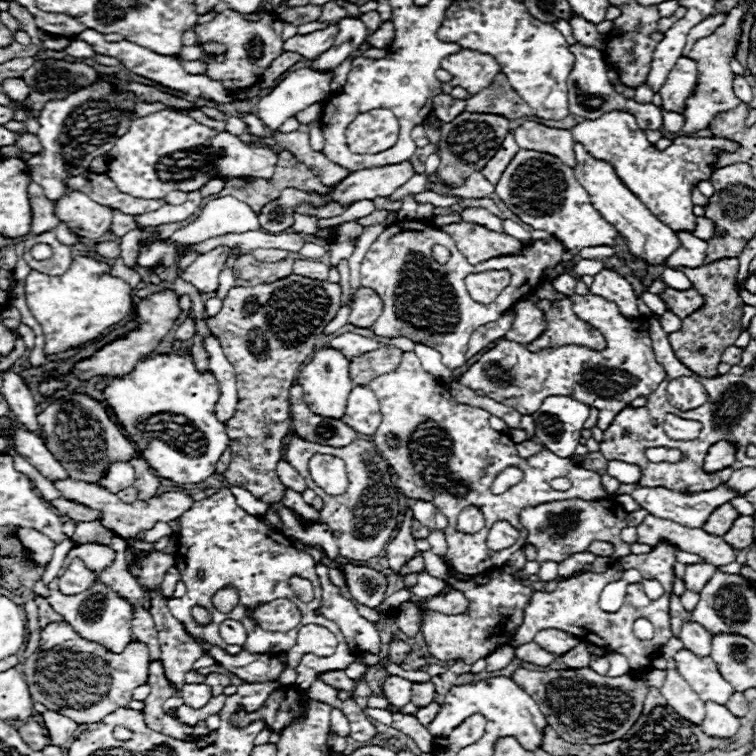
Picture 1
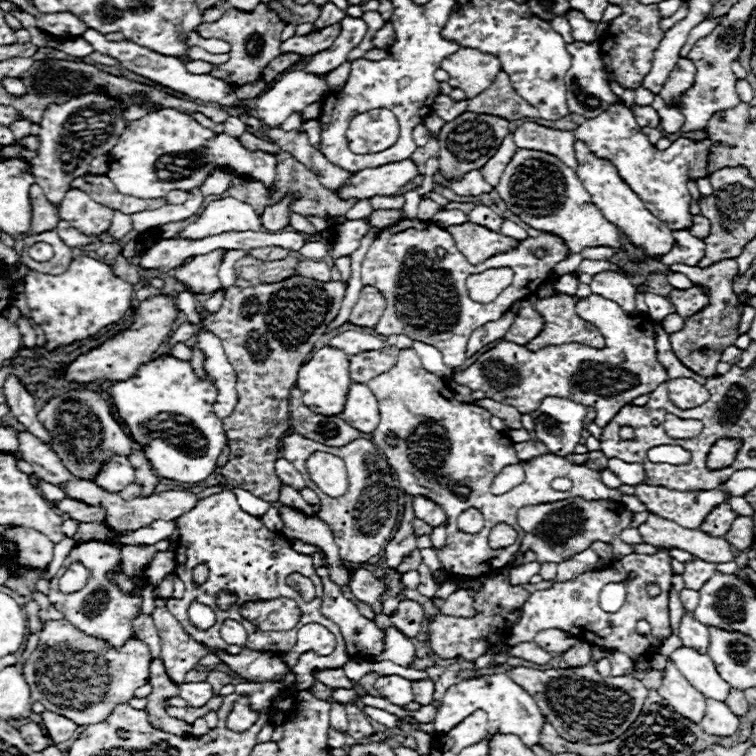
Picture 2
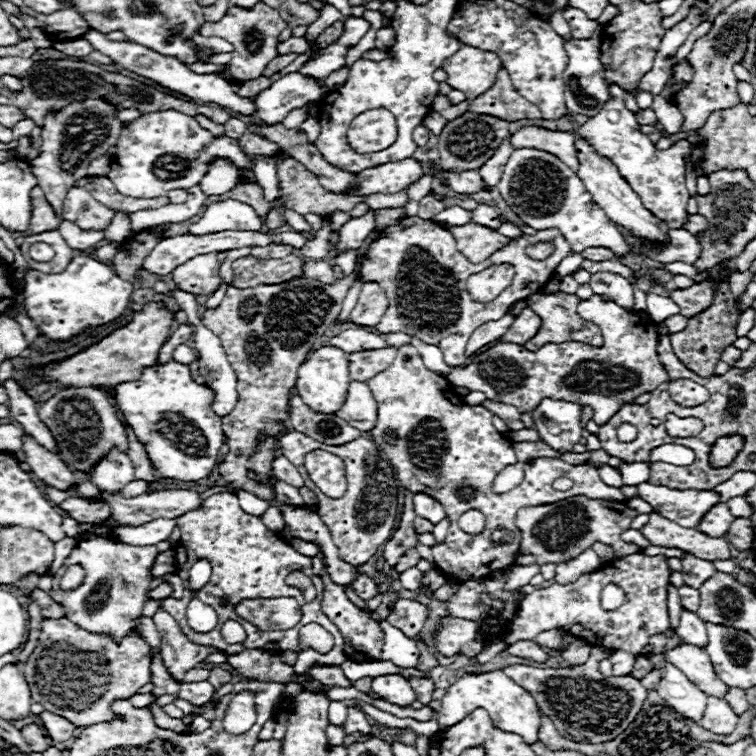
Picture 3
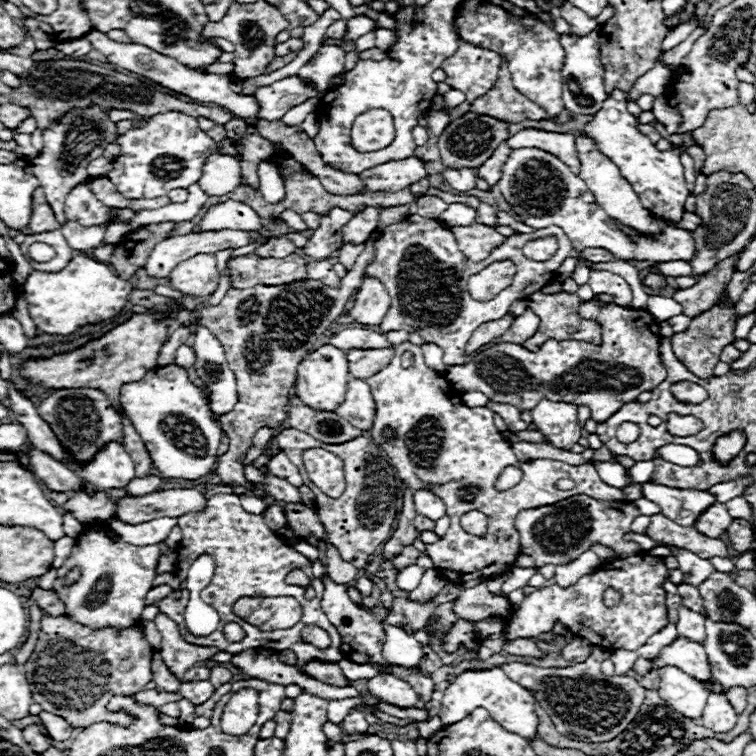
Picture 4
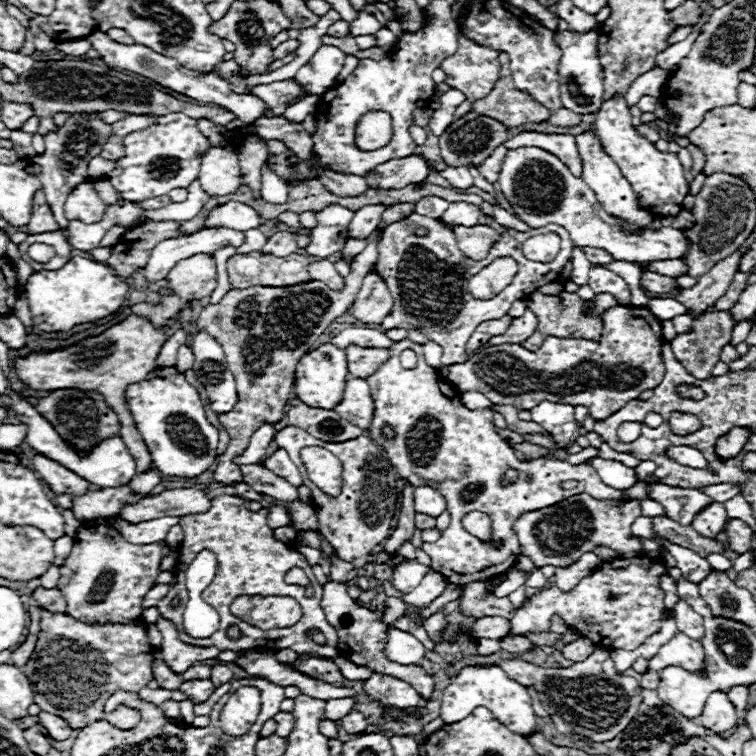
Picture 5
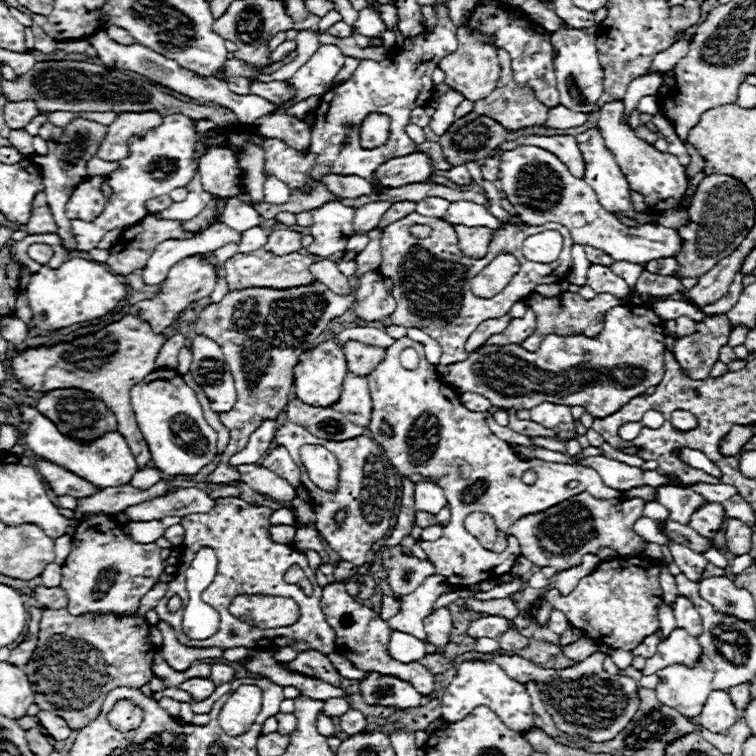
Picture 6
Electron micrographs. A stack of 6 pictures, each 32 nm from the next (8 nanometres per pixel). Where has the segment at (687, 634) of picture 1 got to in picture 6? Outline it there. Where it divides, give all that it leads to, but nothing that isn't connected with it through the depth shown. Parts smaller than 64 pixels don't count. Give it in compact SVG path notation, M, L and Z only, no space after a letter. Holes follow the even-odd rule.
M678 596L678 600L674 602L674 616L676 616L676 622L680 628L684 628L688 634L692 636L700 636L702 632L702 618L700 614L694 610L694 606L684 598L684 596Z

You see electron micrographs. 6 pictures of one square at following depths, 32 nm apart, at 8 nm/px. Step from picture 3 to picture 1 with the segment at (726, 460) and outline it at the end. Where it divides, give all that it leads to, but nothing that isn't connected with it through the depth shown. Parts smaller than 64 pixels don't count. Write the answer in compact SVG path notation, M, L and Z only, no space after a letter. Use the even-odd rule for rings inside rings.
M716 442L704 460L704 470L718 472L720 468L726 468L728 464L732 464L732 460L728 460L728 456L730 458L734 456L734 446L728 442Z

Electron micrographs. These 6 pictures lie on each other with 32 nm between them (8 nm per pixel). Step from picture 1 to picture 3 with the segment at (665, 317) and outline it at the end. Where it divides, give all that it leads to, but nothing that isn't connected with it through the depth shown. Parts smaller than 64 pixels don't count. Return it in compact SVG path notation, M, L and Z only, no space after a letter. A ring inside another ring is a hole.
M676 314L676 316L670 316L670 318L668 318L664 324L666 324L668 332L672 334L672 332L678 332L678 330L684 330L684 328L686 328L686 324L688 324L688 320L686 320L684 316Z

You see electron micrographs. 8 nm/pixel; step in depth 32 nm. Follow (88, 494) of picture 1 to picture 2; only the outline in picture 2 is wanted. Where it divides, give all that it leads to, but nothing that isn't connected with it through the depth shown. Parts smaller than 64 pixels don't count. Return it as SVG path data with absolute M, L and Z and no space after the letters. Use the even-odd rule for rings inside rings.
M70 480L64 486L60 486L66 494L66 498L74 498L74 500L86 500L86 504L96 504L100 508L106 510L106 518L104 518L104 526L116 530L116 532L128 532L128 530L138 530L144 526L150 526L154 520L176 520L178 516L182 516L184 512L192 510L196 506L196 496L186 492L186 490L168 490L168 492L160 492L160 494L152 494L148 498L134 498L130 502L122 500L118 494L112 494L108 490L102 490L100 486L96 486L94 482L88 480Z

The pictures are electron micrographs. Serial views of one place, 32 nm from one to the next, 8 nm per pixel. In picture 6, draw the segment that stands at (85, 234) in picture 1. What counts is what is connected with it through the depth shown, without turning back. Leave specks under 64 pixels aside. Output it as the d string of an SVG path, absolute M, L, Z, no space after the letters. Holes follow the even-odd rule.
M90 176L88 180L80 182L72 196L68 198L66 212L70 220L84 220L92 222L98 218L104 210L104 196L100 192L100 184L106 180L106 176Z

